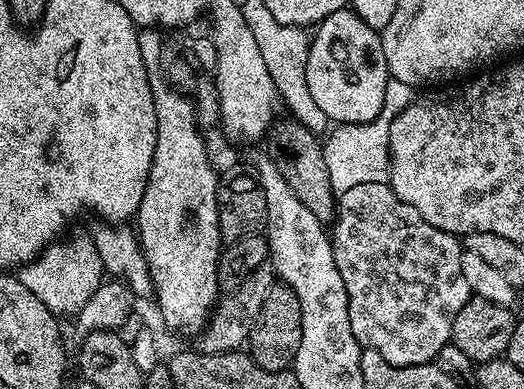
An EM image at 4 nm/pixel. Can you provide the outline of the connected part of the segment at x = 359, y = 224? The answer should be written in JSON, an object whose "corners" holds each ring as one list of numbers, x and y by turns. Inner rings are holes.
{"corners":[[388,182,363,183,339,193,330,235,334,262,338,262,338,272,346,282,350,328,354,330,354,338,358,338,362,346,378,350,378,354,382,354,382,358,395,368,433,363,438,350,442,350,442,346,452,339,458,310,462,310,472,296,462,274,464,249,461,241,451,232,430,226,430,222,426,222,426,218,422,218,410,202,402,202,402,198,394,194]]}

